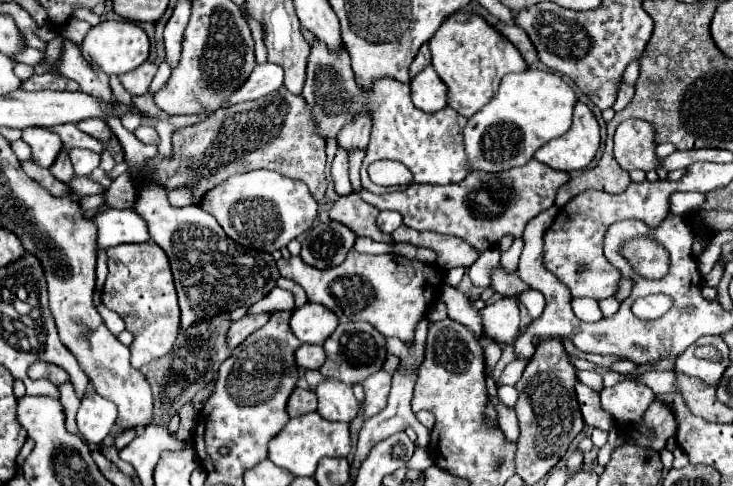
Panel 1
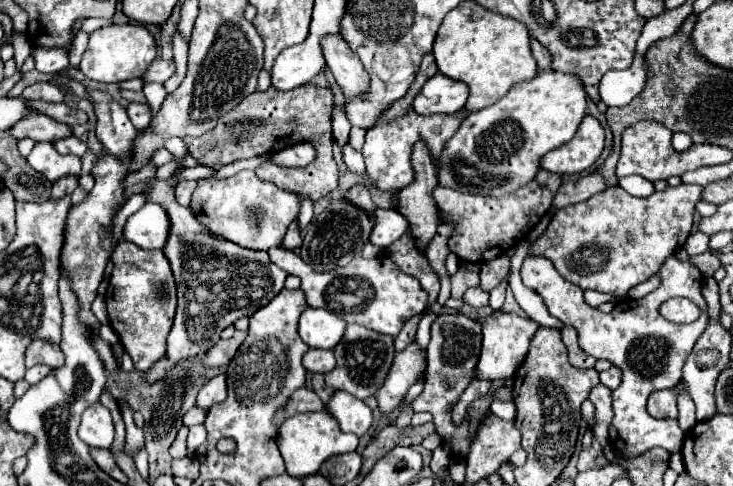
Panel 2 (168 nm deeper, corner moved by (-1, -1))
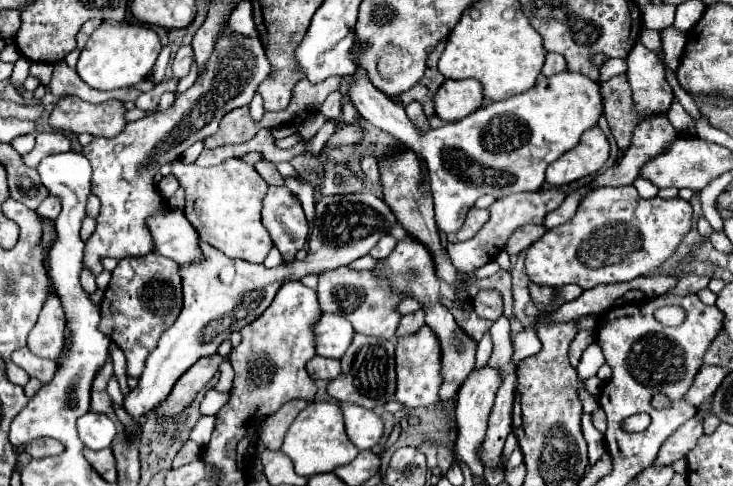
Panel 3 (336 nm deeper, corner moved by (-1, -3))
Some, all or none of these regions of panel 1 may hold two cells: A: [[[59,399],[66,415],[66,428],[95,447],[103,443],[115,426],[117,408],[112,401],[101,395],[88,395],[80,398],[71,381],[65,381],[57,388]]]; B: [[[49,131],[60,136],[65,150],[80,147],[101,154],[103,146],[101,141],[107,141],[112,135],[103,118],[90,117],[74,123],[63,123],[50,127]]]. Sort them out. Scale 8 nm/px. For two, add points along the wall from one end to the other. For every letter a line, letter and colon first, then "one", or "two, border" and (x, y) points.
A: two, border (81, 398), (75, 414), (75, 422), (82, 438)
B: two, border (74, 125), (87, 134), (100, 141)

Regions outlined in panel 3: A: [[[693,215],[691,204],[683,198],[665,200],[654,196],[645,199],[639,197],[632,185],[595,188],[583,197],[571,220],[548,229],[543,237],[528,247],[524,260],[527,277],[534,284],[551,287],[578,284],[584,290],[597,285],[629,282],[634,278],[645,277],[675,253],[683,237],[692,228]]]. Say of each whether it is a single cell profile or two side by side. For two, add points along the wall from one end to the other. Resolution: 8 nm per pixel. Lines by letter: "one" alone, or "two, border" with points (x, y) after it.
A: one

